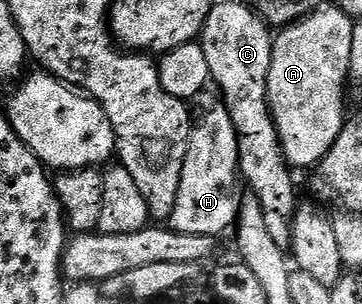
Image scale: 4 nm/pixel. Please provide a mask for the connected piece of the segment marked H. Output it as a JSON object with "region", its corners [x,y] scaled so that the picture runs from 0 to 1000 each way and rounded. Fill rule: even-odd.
{"region":[[[616,349],[577,355],[555,385],[541,385],[522,441],[517,520],[506,533],[506,572],[494,586],[494,638],[483,638],[478,701],[467,707],[464,734],[489,763],[506,770],[572,770],[608,780],[646,747],[652,704],[660,691],[660,507],[655,503],[655,444],[638,414],[638,382]]]}

